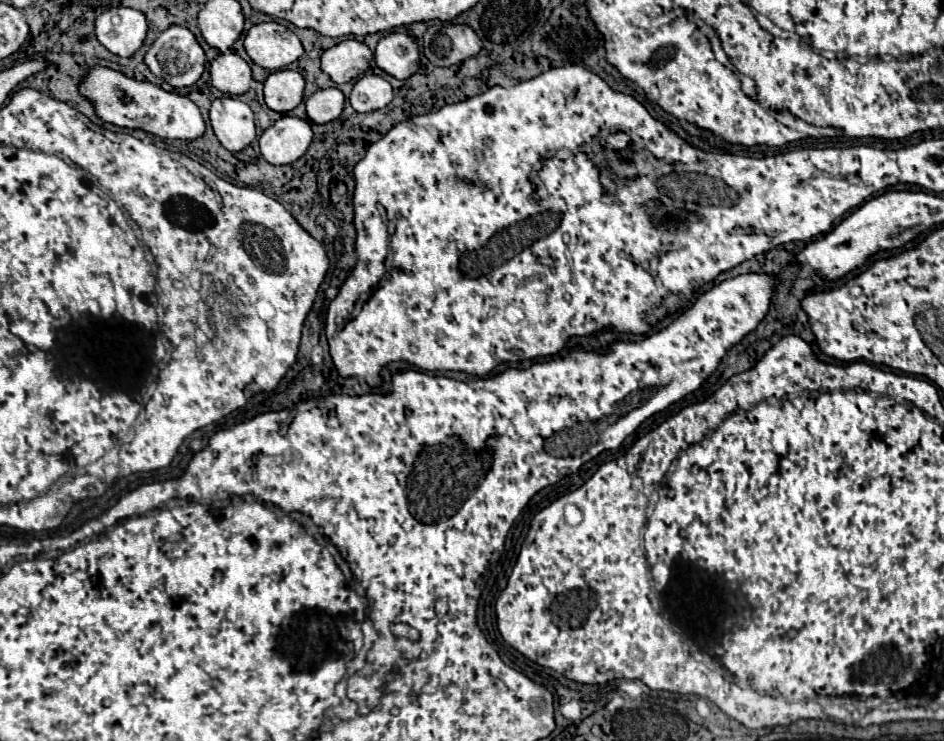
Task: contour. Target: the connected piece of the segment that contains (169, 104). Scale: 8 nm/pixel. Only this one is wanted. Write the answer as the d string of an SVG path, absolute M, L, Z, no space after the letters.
M91 68L85 82L81 84L81 94L95 104L97 116L109 124L125 128L141 128L159 138L183 138L193 140L203 136L205 120L199 108L185 96L161 90L151 82L137 82L111 68Z

